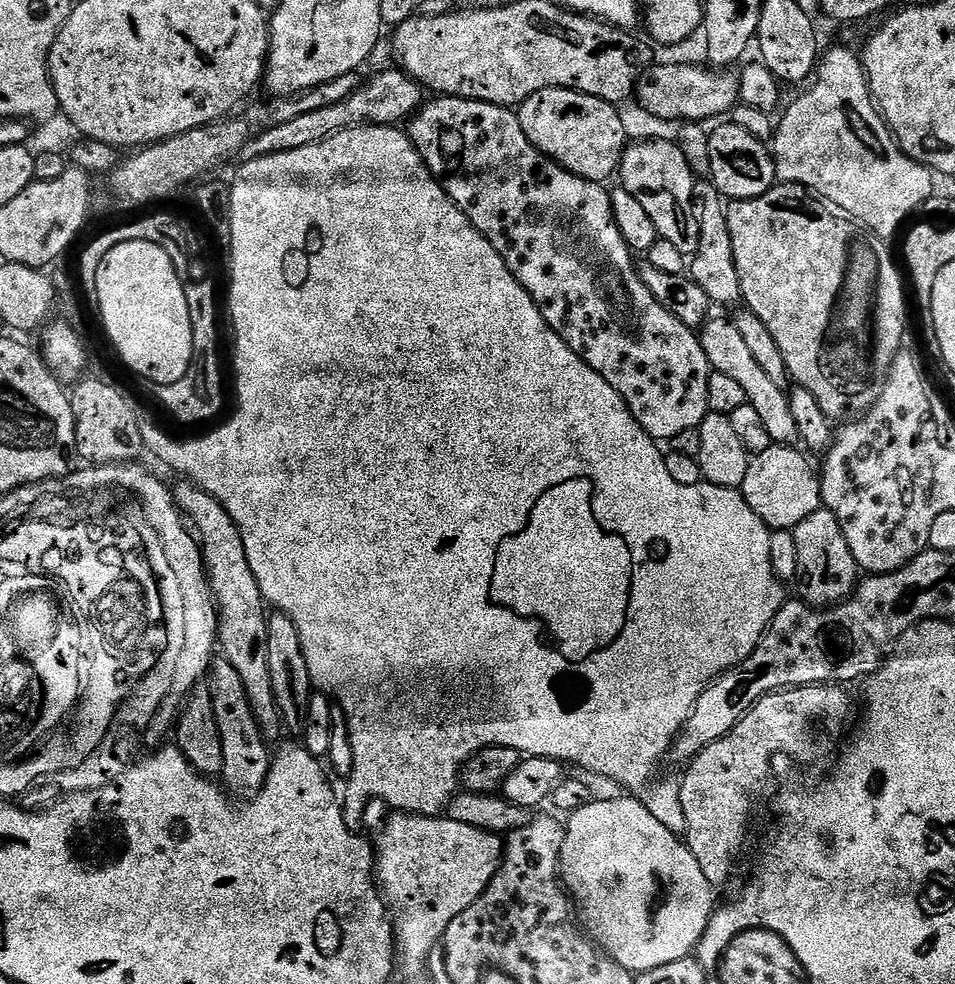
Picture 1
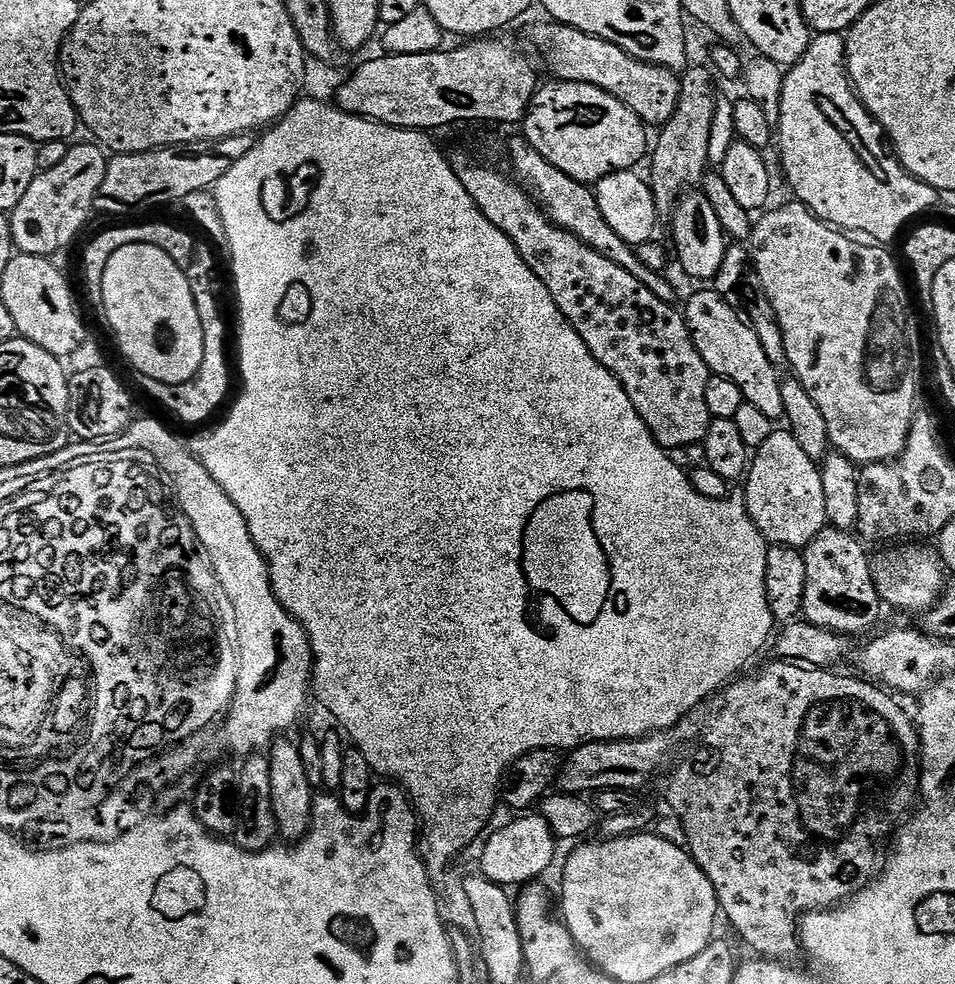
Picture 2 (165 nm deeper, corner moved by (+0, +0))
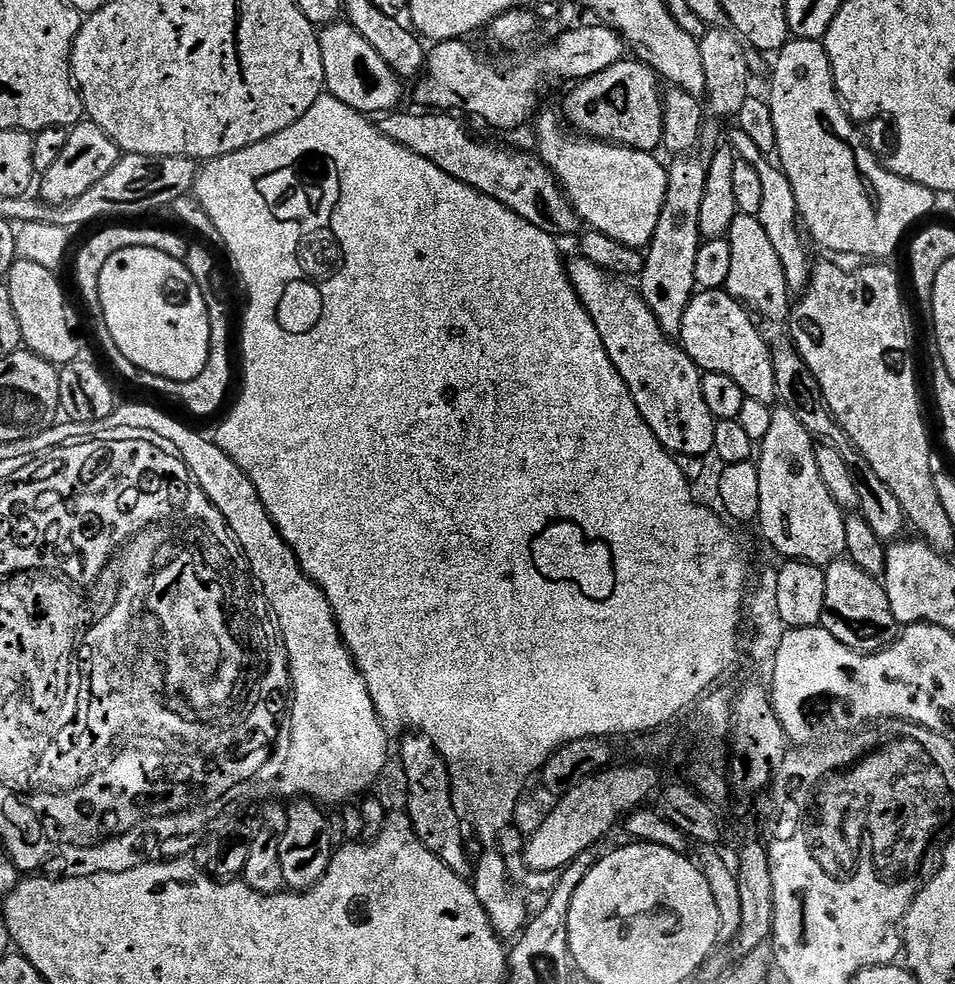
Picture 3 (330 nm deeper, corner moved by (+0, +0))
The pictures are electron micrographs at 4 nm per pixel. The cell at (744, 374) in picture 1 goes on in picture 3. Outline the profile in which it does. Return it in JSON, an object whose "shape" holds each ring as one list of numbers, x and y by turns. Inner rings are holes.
{"shape":[[700,290,686,306,678,340,697,368,704,372,726,374,726,378,734,378,734,382,742,386,747,399,775,405,774,362,765,333,756,329,755,322,749,309,728,291]]}

